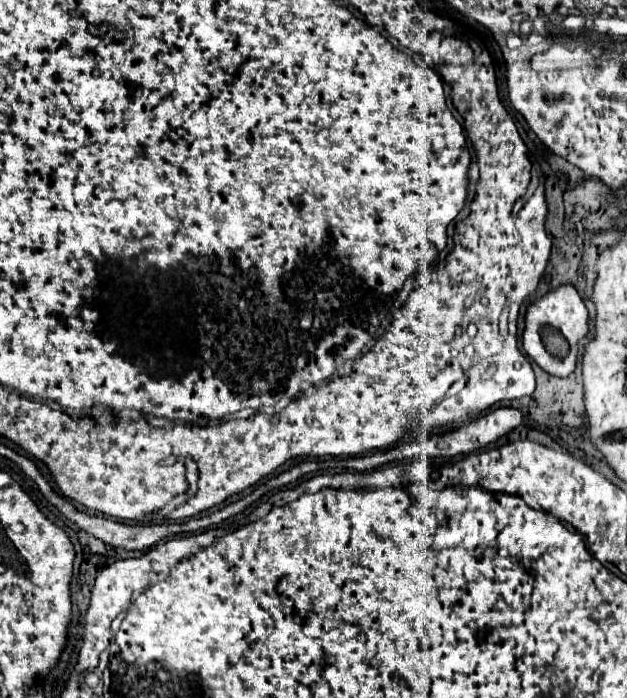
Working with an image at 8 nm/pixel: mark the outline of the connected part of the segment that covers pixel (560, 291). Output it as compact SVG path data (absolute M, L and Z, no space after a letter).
M570 284L558 286L546 292L542 298L532 302L526 310L526 324L522 332L522 346L526 354L548 374L566 378L576 368L578 342L588 334L588 310L578 296L576 288Z

